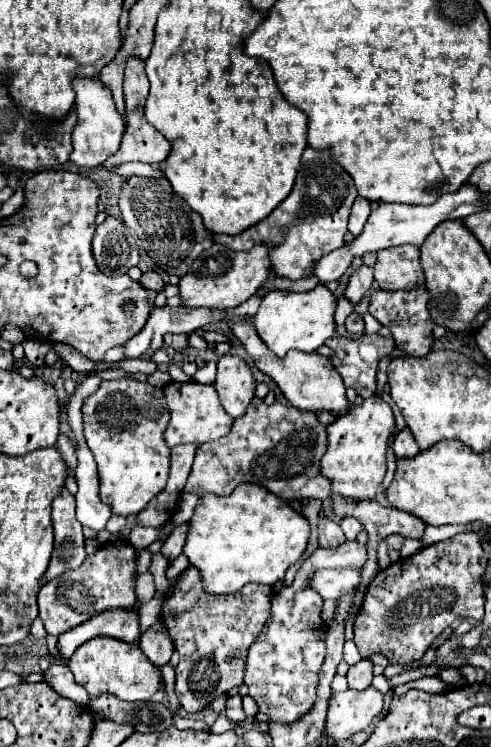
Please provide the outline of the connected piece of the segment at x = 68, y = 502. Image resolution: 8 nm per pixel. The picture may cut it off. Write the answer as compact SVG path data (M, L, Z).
M63 488L61 494L53 500L51 518L55 528L55 550L43 580L53 580L67 570L79 568L87 556L81 524L75 518L75 496L71 496L67 488Z

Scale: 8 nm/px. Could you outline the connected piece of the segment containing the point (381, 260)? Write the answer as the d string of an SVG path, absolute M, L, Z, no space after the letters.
M405 244L379 250L375 280L381 290L409 290L415 286L425 286L425 276L419 264L419 248Z

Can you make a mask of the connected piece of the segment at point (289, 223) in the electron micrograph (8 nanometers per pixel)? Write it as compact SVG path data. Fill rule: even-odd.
M307 146L301 158L295 186L285 202L281 202L265 220L257 222L245 232L237 236L217 234L215 242L225 244L233 250L249 250L255 244L265 242L271 250L271 264L275 274L289 280L299 280L311 274L311 264L315 260L345 244L343 236L347 232L347 218L355 198L357 188L345 168L341 168L341 164L333 160L327 150L315 150Z

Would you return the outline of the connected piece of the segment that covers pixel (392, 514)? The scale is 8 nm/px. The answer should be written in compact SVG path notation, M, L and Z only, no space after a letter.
M331 496L333 500L333 512L337 518L353 516L357 518L367 534L369 534L369 552L367 556L377 556L377 546L383 538L389 534L401 534L407 538L421 538L425 524L417 520L413 514L401 512L397 508L385 508L375 500L365 500L365 502L355 502L343 496Z

